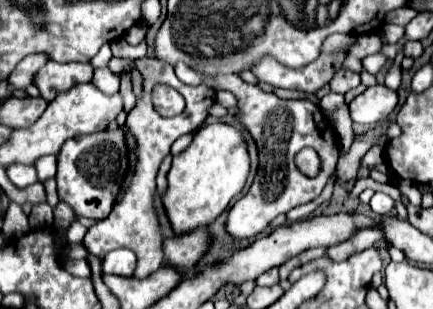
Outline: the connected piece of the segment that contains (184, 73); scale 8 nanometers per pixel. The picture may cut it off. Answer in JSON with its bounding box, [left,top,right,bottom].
[175,64,201,86]

